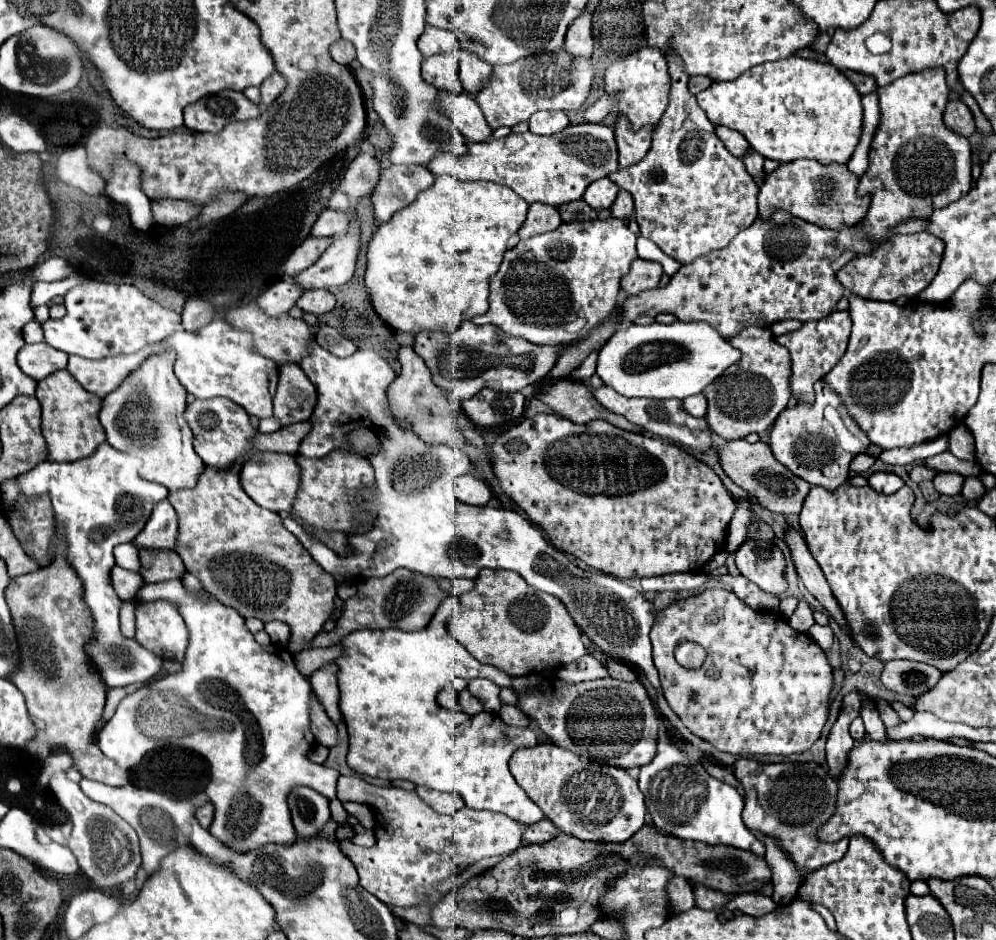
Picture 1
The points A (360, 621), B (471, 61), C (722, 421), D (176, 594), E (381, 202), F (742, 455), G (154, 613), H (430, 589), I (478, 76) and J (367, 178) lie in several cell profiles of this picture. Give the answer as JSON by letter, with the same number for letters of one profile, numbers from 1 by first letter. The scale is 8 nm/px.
{"A":1,"B":2,"C":3,"D":4,"E":5,"F":6,"G":7,"H":1,"I":2,"J":8}

